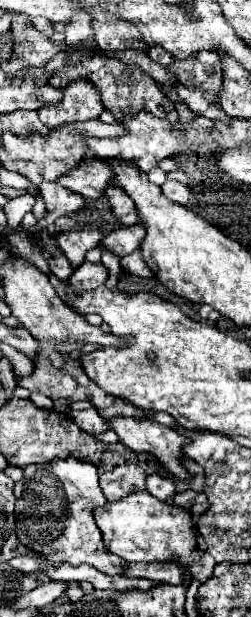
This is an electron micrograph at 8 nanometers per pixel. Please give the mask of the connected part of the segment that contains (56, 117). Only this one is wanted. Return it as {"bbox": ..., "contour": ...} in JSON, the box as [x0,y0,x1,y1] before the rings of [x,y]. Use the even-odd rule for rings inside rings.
{"bbox":[37,79,103,127],"contour":[[[75,79],[65,87],[59,103],[49,103],[47,107],[37,109],[37,115],[47,127],[59,127],[67,121],[97,119],[101,111],[103,103],[99,103],[95,85],[87,83],[85,79]]]}

